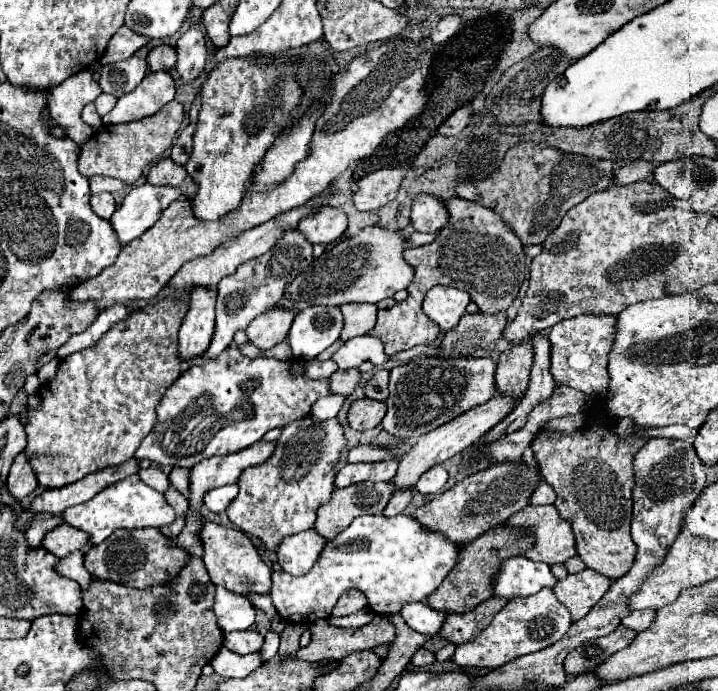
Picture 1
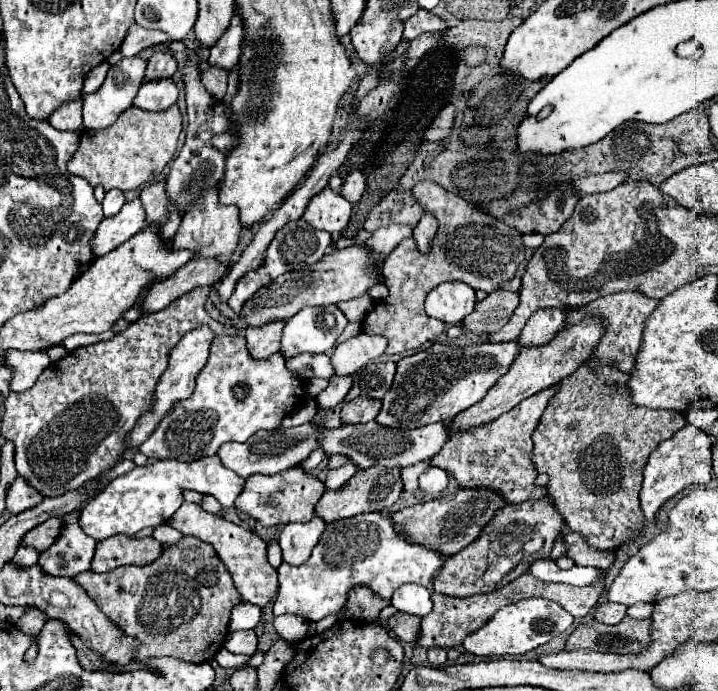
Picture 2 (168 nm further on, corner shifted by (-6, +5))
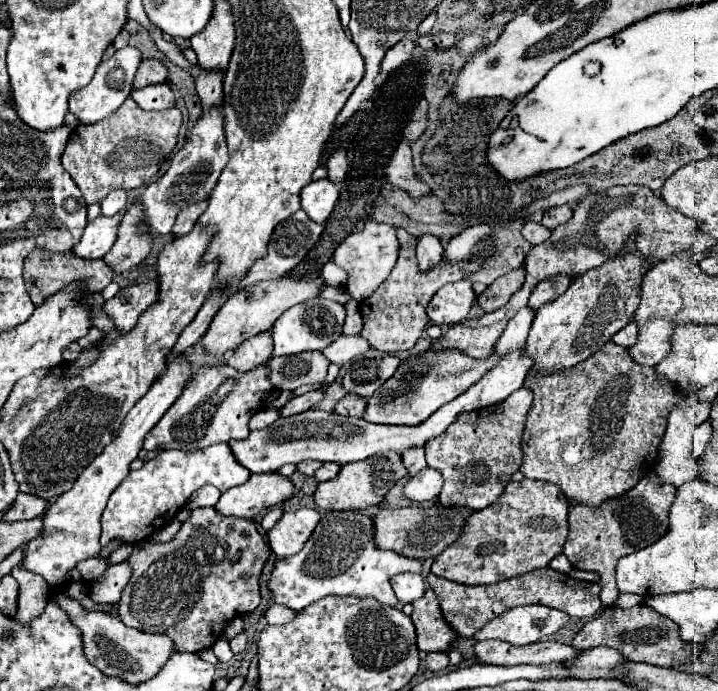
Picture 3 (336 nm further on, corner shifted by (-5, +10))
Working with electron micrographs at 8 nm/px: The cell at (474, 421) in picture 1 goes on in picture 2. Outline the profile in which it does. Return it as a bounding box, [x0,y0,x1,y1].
[452,317,602,431]

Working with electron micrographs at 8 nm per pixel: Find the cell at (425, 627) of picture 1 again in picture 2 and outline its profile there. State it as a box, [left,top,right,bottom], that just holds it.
[392,583,432,617]

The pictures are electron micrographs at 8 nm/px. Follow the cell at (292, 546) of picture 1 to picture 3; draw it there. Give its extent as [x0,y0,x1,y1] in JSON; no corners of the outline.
[267,508,321,558]

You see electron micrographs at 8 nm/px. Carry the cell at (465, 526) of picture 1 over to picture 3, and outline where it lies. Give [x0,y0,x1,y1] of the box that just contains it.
[375,506,473,558]

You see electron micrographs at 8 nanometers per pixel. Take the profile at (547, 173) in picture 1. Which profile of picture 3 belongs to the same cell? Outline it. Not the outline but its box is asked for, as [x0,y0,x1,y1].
[541,206,573,230]

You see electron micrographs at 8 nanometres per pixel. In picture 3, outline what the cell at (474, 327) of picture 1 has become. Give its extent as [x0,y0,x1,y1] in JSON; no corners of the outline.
[477,266,525,314]

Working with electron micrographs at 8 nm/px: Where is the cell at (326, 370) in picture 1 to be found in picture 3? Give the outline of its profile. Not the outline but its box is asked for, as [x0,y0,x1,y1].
[271,352,329,390]

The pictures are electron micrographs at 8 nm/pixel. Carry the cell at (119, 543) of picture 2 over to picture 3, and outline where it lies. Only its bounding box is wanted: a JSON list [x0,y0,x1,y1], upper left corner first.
[77,556,111,582]

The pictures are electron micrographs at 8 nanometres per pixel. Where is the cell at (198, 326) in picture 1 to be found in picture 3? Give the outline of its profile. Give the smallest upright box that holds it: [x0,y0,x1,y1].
[23,352,191,584]

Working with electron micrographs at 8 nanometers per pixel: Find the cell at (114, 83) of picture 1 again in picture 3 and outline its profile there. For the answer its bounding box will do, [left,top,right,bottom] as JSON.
[69,46,143,124]

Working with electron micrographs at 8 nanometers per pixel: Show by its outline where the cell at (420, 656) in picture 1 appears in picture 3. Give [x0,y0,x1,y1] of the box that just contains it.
[425,652,449,672]

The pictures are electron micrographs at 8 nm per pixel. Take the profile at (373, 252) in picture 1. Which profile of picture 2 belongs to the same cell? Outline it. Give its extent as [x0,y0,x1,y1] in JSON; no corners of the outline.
[242,245,380,327]

